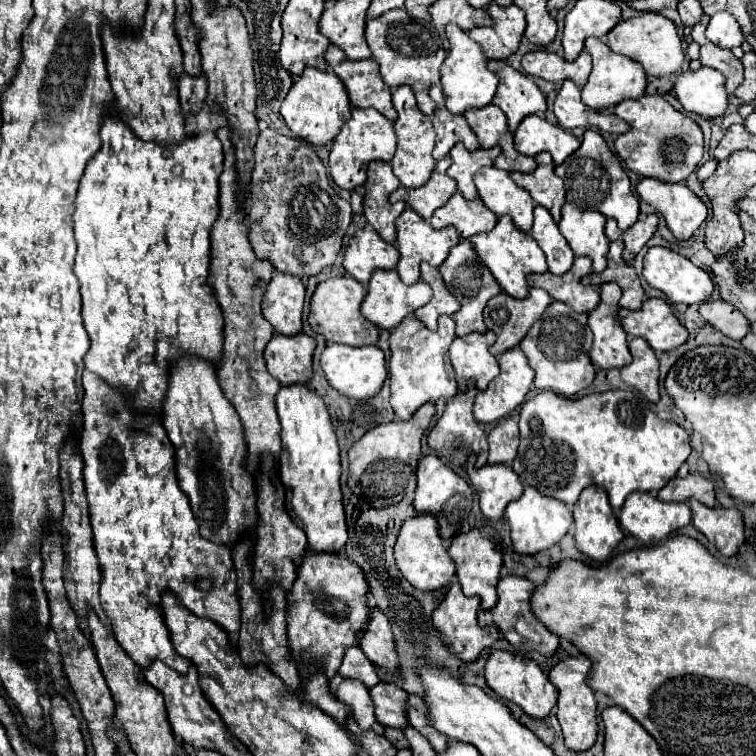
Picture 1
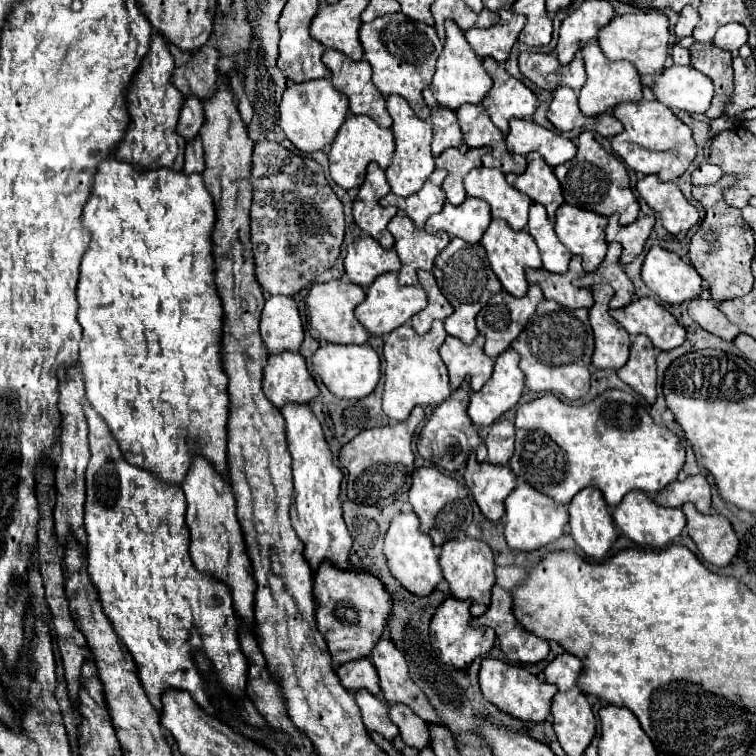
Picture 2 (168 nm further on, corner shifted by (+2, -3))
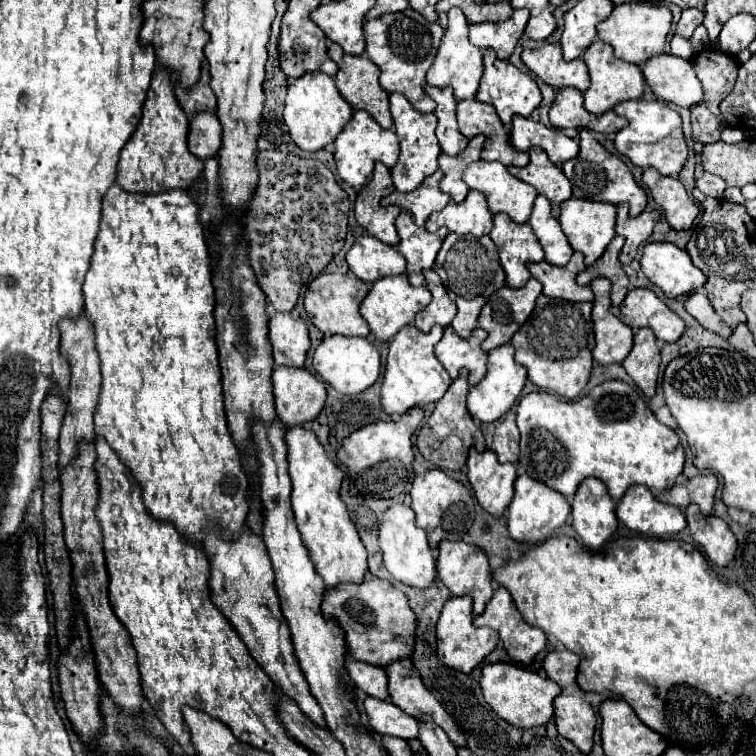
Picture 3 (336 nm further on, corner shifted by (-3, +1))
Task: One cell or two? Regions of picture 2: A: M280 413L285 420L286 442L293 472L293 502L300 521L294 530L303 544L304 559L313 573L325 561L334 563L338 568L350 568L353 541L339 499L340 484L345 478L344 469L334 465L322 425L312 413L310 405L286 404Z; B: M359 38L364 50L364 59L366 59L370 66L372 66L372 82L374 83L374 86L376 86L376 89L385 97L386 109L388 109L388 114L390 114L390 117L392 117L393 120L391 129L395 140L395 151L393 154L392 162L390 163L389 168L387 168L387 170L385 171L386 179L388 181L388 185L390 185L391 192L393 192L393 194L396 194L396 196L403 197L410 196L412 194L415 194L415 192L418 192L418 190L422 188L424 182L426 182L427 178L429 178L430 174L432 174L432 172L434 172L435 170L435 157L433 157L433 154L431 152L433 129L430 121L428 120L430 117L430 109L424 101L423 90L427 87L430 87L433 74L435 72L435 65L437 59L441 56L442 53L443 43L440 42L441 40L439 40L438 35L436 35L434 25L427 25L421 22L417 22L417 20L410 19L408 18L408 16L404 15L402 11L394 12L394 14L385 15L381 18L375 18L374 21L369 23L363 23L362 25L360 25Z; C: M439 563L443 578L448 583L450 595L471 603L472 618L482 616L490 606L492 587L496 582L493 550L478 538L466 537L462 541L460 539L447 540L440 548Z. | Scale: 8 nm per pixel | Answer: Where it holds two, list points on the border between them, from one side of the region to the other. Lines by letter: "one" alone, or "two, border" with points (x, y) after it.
A: one
B: two, border (385, 97), (391, 94), (399, 95), (419, 117), (427, 120)
C: one

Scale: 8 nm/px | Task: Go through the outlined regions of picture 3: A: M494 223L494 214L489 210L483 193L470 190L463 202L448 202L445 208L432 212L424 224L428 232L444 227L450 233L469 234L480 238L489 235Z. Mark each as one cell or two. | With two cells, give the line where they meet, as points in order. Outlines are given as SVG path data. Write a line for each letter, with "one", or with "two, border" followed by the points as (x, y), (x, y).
A: one

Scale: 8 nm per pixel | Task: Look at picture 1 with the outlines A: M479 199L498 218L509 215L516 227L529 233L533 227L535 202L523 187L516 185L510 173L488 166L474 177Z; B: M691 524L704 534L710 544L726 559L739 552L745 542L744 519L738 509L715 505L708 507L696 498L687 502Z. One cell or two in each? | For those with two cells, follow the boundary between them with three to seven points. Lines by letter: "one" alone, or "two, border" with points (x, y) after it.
A: one
B: one

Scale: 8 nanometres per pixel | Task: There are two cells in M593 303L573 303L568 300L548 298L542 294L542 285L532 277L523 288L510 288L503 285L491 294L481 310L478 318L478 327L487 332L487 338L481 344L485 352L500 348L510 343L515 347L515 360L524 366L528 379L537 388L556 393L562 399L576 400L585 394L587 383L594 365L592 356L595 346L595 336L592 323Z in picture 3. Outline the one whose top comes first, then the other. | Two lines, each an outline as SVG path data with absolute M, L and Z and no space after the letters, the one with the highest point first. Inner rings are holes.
M532 277L523 288L515 289L503 285L499 290L491 294L491 297L483 305L478 318L478 327L483 328L488 335L481 344L482 349L488 353L495 350L495 348L500 348L503 344L510 343L513 335L523 326L524 322L533 312L536 300L541 293L541 282Z
M542 293L538 296L533 312L510 342L515 347L516 362L524 366L529 381L537 388L569 400L585 394L594 365L592 309L591 302L573 303L548 298Z

